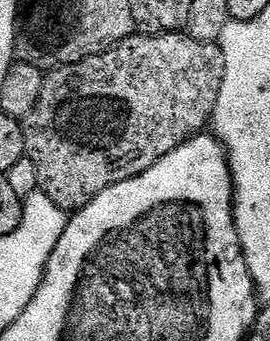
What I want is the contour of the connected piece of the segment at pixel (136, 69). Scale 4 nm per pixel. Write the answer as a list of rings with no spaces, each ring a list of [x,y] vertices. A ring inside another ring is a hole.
[[[185,32],[177,34],[143,34],[135,33],[133,36],[118,43],[105,54],[97,54],[91,58],[85,58],[83,62],[77,62],[71,66],[60,66],[57,70],[49,71],[42,79],[42,91],[40,100],[36,100],[36,108],[28,112],[26,118],[21,119],[22,131],[24,132],[24,144],[26,145],[26,157],[30,158],[36,166],[36,176],[41,193],[52,200],[62,210],[77,212],[83,210],[93,198],[100,196],[108,188],[120,184],[129,178],[135,178],[143,174],[152,164],[156,164],[168,152],[180,148],[190,138],[197,138],[211,125],[216,100],[220,96],[220,84],[224,80],[224,56],[222,47],[218,42],[201,42],[191,38]]]

